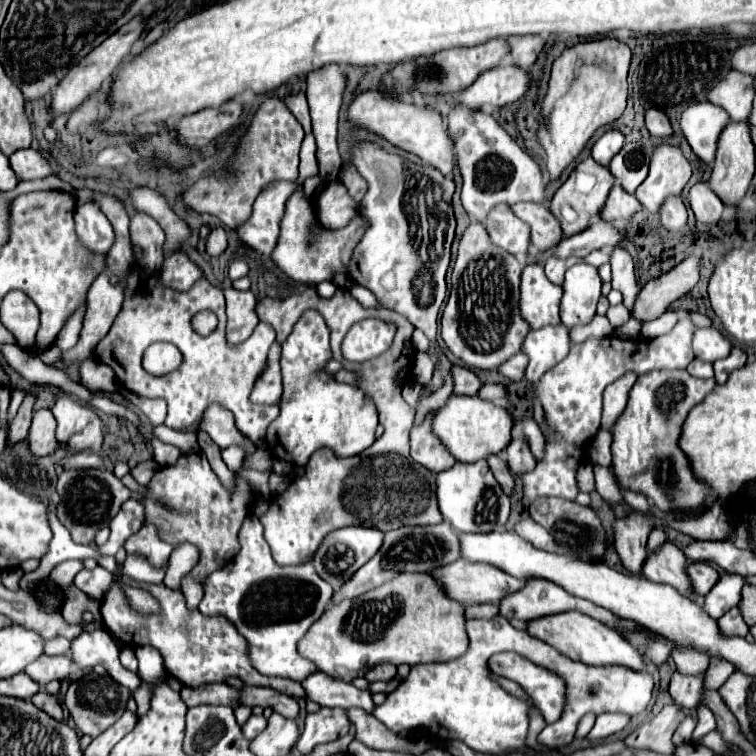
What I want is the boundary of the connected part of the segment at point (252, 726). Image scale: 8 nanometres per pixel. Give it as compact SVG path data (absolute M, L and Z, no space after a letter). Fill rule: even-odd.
M252 714L252 716L246 720L246 724L242 726L242 734L244 734L248 740L254 740L264 728L266 728L266 718Z

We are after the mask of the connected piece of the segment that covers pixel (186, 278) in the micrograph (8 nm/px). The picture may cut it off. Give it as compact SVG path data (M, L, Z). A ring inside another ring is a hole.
M180 248L172 250L170 256L164 258L164 264L160 268L160 284L162 286L166 286L170 290L186 292L198 280L202 280L202 270Z

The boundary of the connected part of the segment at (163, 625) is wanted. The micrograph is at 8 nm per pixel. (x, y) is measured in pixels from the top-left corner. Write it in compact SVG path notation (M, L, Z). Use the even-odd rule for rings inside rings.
M122 574L122 580L126 584L142 584L142 588L150 588L150 594L158 600L160 610L154 614L142 614L134 612L130 604L126 604L126 596L122 596L122 588L110 586L106 592L100 612L106 630L122 644L128 648L136 646L154 646L162 658L166 672L180 680L184 686L198 688L210 682L226 682L228 678L236 676L246 684L252 686L270 686L280 692L286 692L288 696L304 696L304 690L300 682L288 680L288 678L278 678L278 676L262 676L256 672L256 668L246 660L246 640L238 634L234 624L226 624L222 616L206 616L198 612L198 608L190 610L186 608L186 600L180 590L170 590L164 584L146 584L146 582L134 582L130 576Z

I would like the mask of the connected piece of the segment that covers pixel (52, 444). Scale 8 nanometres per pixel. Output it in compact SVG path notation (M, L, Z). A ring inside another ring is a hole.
M38 410L34 414L28 440L34 456L48 456L60 446L56 438L56 420L50 410Z

